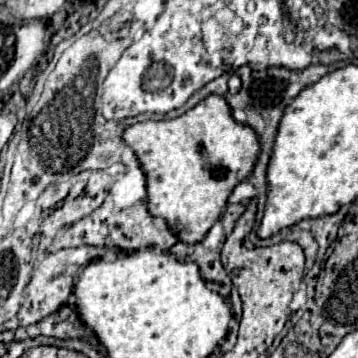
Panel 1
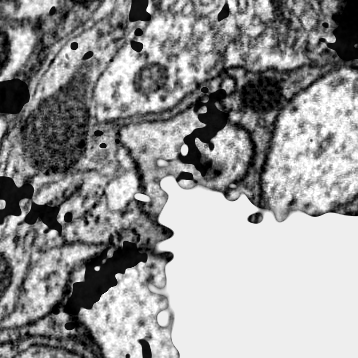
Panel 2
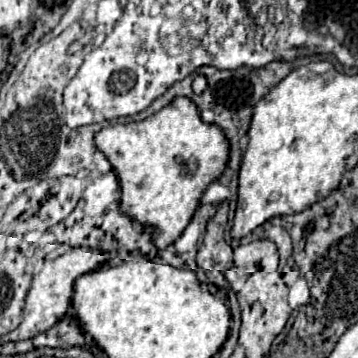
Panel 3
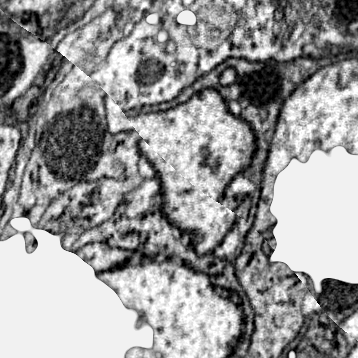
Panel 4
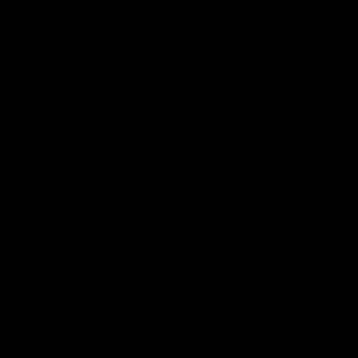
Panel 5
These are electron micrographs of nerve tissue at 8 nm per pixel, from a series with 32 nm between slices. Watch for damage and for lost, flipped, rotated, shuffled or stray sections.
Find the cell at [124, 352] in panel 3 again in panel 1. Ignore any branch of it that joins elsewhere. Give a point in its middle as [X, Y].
[152, 313]

